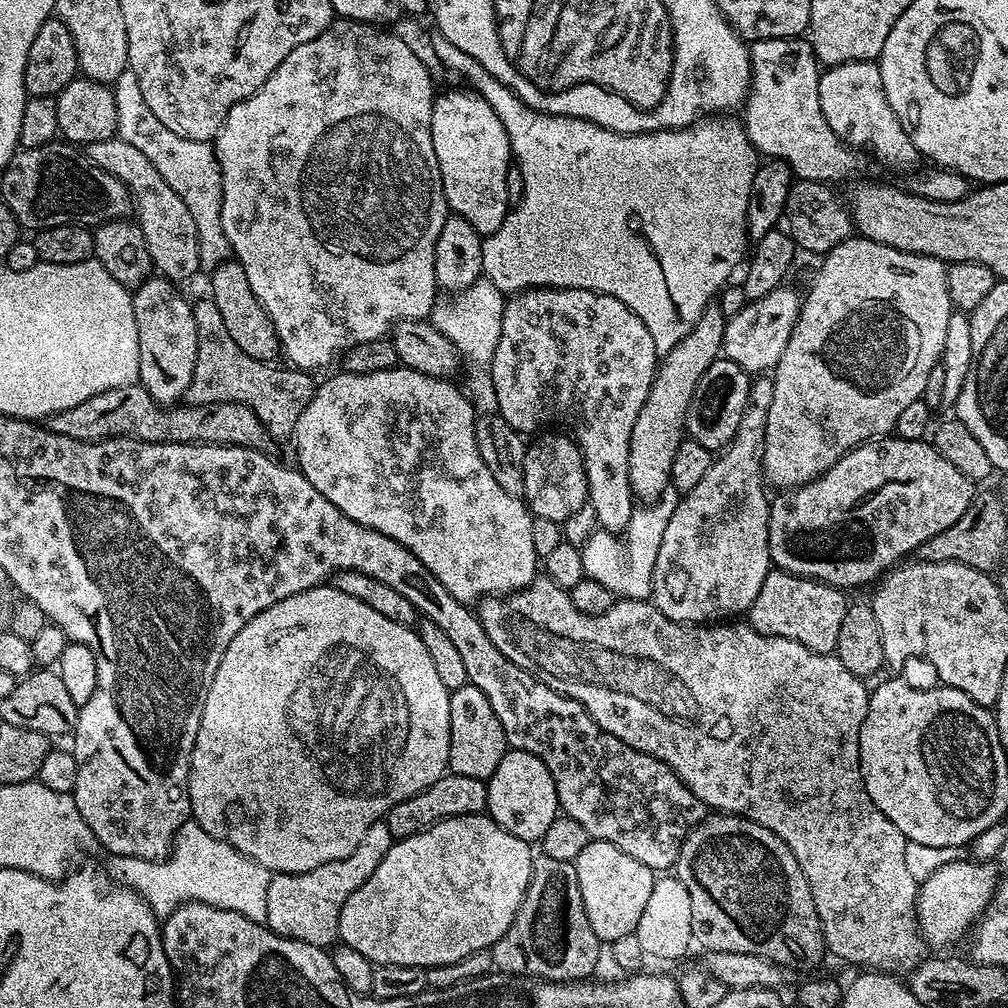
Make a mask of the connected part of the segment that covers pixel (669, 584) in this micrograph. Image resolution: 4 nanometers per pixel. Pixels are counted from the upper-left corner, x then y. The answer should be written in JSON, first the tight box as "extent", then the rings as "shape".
{"extent":[651,374,775,625],"shape":[[[768,374],[751,377],[748,386],[748,409],[738,422],[736,439],[713,459],[710,470],[702,477],[702,482],[694,490],[683,493],[676,501],[674,514],[666,522],[666,534],[662,534],[662,546],[658,546],[658,558],[654,558],[654,578],[652,579],[651,603],[666,618],[679,624],[711,625],[724,622],[747,613],[748,607],[758,598],[762,582],[773,567],[768,545],[768,509],[770,496],[764,493],[764,439],[766,438],[766,418],[770,402],[774,402],[775,379]]]}

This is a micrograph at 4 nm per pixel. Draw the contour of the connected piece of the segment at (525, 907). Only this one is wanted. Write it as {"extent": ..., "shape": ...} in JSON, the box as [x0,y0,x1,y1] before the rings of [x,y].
{"extent":[492,854,602,980],"shape":[[[540,854],[532,861],[530,886],[526,886],[522,906],[510,930],[492,945],[493,965],[499,971],[515,976],[533,976],[539,980],[586,980],[593,975],[596,963],[600,960],[602,941],[590,930],[590,918],[586,918],[586,906],[582,906],[582,890],[578,887],[578,874],[573,862],[558,862],[558,858]]]}

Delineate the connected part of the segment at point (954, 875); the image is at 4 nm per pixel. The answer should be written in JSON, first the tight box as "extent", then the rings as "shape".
{"extent":[916,858,998,944],"shape":[[[957,858],[934,870],[930,878],[919,881],[916,893],[916,921],[925,941],[932,944],[956,944],[971,933],[975,923],[994,899],[998,887],[992,862],[973,862]]]}

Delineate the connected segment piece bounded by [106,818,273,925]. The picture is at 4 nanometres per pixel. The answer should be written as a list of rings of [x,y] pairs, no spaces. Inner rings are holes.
[[[188,819],[172,843],[172,851],[163,860],[133,856],[112,856],[106,871],[117,884],[132,889],[150,906],[157,918],[169,916],[180,904],[197,900],[222,910],[234,910],[255,924],[267,925],[266,890],[270,890],[273,873],[266,866],[243,856],[234,846],[206,834],[198,822]]]

